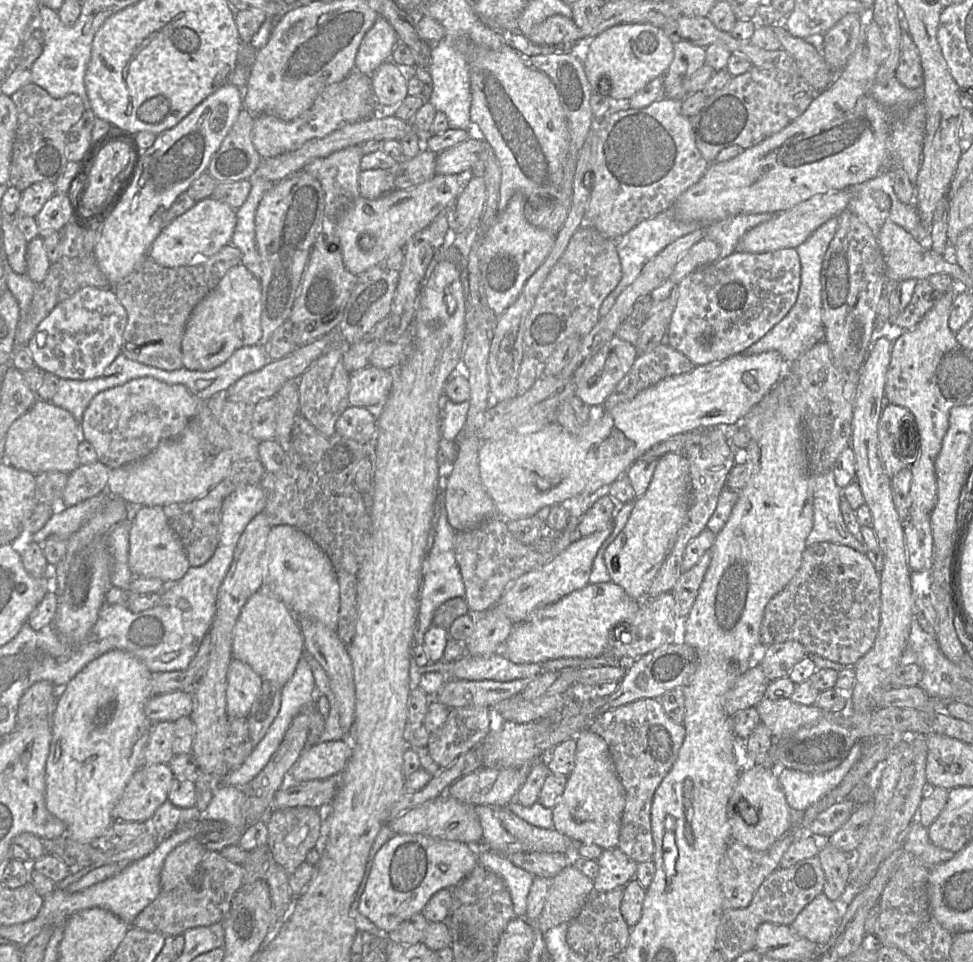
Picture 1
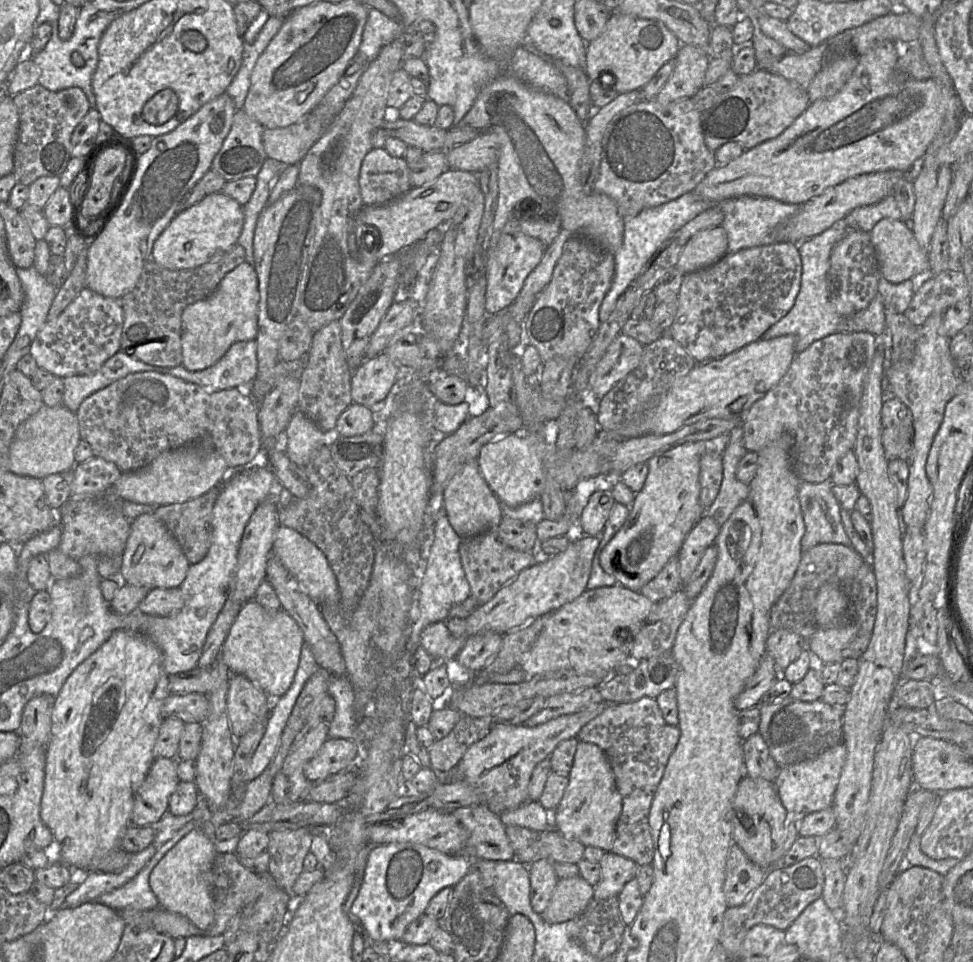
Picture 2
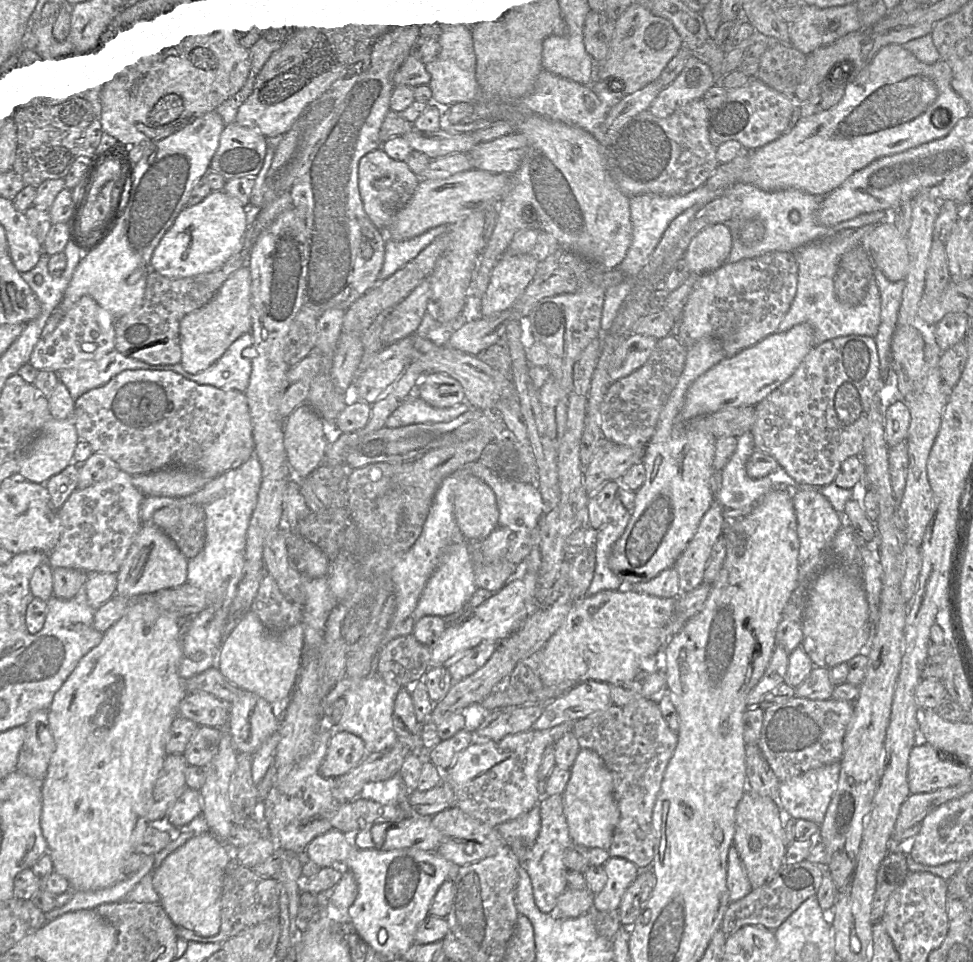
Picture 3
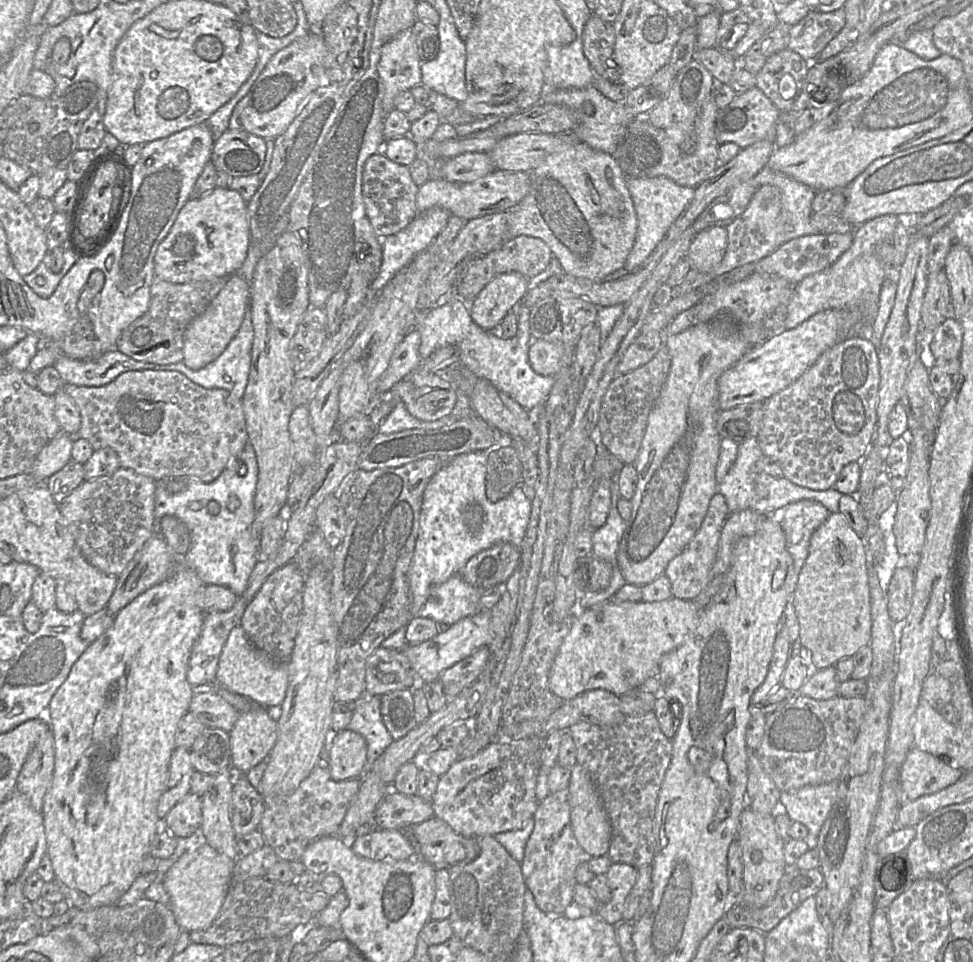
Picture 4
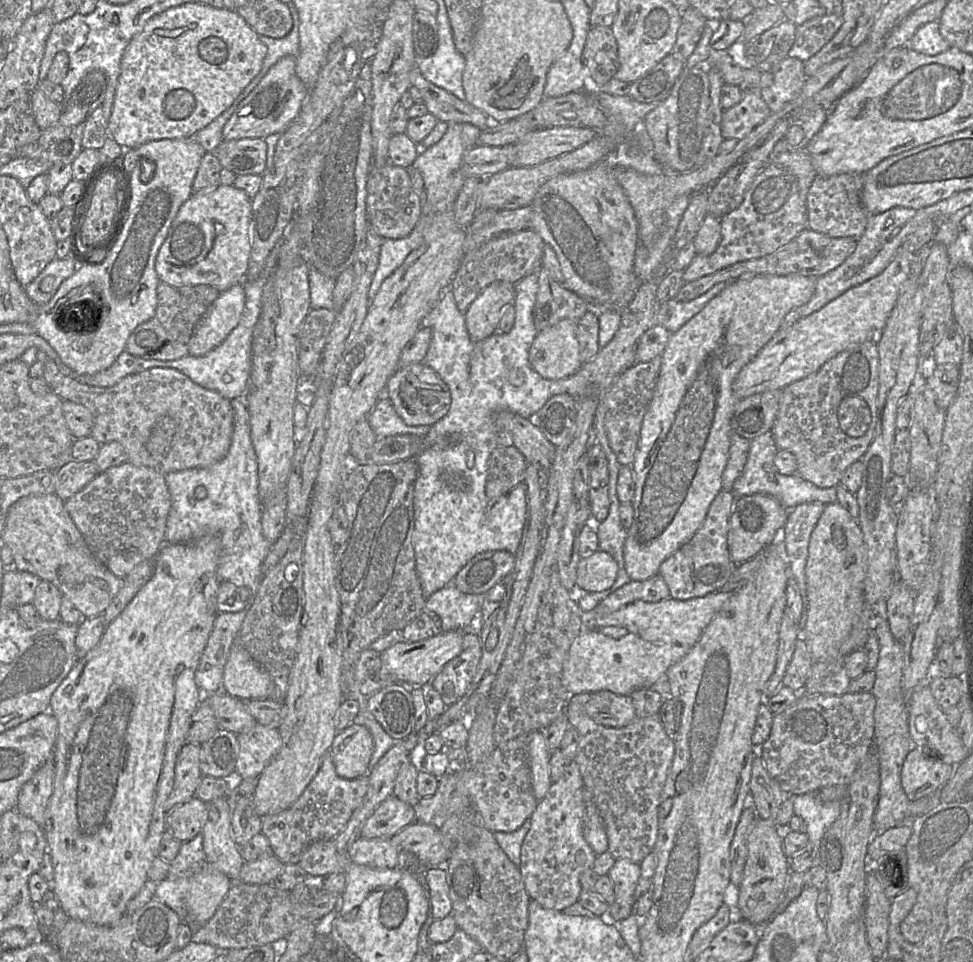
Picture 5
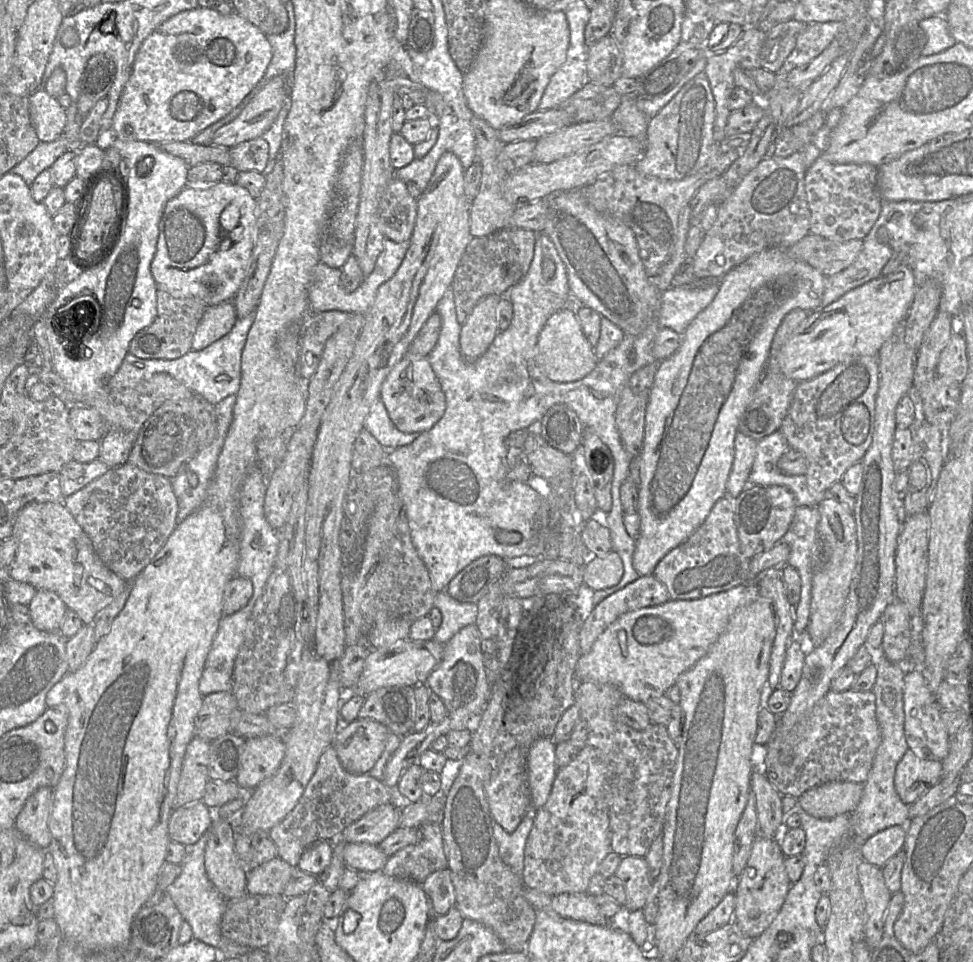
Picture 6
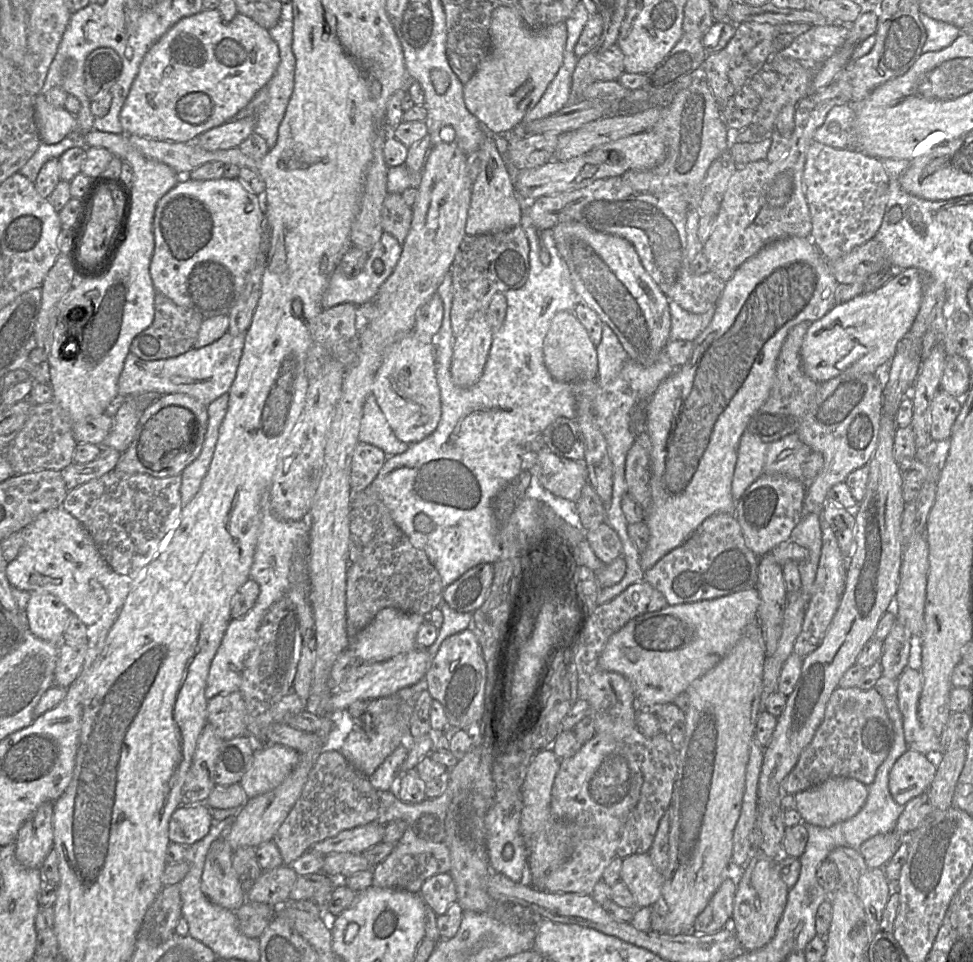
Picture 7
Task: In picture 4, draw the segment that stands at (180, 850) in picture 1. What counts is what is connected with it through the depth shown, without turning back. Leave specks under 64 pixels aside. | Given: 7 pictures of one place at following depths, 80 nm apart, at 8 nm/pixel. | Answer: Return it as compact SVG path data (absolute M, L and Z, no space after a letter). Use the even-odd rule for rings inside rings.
M206 842L184 853L165 873L163 886L170 896L169 908L181 929L205 930L217 917L228 893L236 863Z

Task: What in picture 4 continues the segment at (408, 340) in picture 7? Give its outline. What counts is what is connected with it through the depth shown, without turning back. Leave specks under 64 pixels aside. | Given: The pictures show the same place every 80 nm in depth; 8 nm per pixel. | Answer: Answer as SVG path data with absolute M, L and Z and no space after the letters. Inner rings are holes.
M415 370L398 382L391 391L396 395L396 403L404 404L407 411L422 421L435 421L451 413L456 404L456 391L445 379L433 371Z

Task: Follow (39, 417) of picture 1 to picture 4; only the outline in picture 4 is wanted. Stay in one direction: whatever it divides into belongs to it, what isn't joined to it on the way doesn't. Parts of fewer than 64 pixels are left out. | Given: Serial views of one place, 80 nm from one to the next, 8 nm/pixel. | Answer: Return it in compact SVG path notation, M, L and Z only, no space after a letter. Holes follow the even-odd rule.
M64 431L60 432L40 451L29 473L46 481L62 469L71 460L74 437Z

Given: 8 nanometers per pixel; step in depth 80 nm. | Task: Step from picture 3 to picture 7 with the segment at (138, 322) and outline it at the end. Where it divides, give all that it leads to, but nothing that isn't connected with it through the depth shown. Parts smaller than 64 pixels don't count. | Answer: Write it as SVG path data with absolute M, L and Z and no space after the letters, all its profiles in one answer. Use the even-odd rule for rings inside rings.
M157 291L154 296L154 307L153 323L132 340L130 353L142 360L154 361L174 358L194 348L203 317L192 309L176 305Z

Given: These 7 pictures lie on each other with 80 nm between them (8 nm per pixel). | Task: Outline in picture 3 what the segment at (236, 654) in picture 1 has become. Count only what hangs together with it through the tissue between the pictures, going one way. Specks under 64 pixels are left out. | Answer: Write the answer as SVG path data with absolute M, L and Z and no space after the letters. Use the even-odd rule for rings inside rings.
M251 610L222 643L217 668L231 684L254 693L269 704L287 702L301 667L304 627L298 623L283 632L269 632Z

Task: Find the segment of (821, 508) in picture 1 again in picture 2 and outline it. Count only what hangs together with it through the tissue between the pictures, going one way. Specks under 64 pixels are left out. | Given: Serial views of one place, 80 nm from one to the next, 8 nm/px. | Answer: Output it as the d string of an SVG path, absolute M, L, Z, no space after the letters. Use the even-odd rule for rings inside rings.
M830 479L821 483L800 481L799 502L805 523L802 553L822 543L851 547L841 517L841 506L832 492Z

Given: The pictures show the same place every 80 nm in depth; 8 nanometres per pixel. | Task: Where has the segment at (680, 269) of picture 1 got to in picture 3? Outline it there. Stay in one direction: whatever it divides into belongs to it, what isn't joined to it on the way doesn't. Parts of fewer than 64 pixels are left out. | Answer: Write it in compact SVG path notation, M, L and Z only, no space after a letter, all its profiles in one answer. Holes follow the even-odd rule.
M726 224L703 228L690 241L683 257L691 273L711 272L724 264L732 248L731 232Z

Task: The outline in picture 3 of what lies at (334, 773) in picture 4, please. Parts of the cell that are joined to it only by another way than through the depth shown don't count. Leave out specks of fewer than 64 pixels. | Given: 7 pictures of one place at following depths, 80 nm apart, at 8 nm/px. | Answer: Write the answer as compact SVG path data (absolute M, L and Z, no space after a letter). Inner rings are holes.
M345 731L332 732L327 751L319 767L319 774L326 779L336 779L358 766L366 756L361 738Z

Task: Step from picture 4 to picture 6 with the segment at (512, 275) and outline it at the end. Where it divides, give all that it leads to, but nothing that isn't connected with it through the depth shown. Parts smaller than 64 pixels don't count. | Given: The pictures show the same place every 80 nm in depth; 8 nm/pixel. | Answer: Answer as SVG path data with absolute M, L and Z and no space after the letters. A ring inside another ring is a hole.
M492 294L473 308L460 333L460 351L467 362L481 357L498 333L497 306L503 295Z

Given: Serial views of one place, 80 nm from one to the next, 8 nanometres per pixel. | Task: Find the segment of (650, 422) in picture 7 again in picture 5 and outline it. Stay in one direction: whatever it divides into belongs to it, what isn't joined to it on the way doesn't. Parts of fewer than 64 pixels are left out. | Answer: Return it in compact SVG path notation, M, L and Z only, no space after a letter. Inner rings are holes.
M801 274L738 278L677 332L671 333L661 355L658 381L631 465L636 474L634 517L624 543L625 568L631 580L642 581L657 575L662 562L686 544L702 525L711 503L722 490L722 473L729 458L731 418L739 401L732 384L741 369L778 332L785 315L811 299L816 279Z

